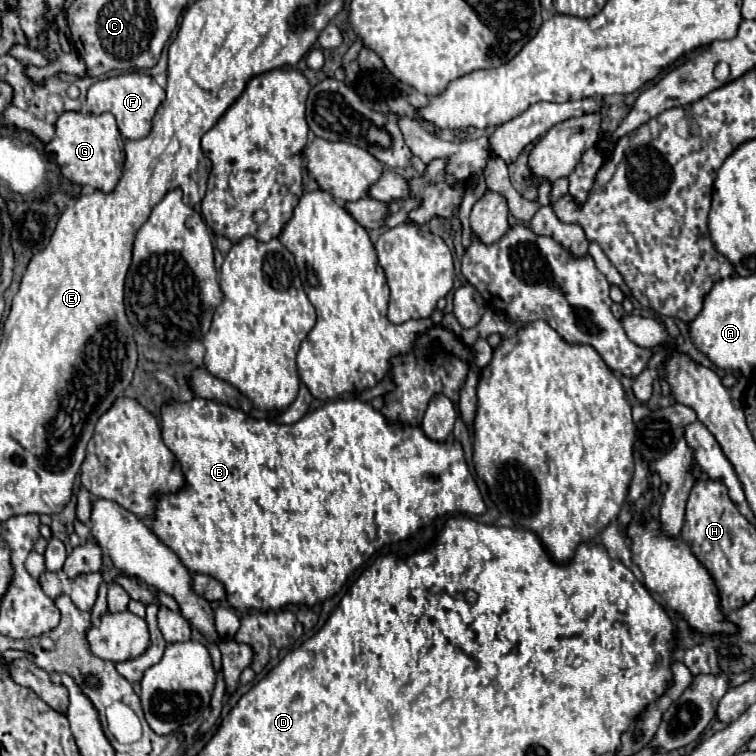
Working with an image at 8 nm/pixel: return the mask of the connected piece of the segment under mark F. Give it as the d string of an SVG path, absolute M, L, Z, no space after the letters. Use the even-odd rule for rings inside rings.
M145 70L139 71L143 73L126 73L126 75L118 75L110 77L110 79L100 79L88 89L88 97L86 97L88 111L90 113L110 111L116 117L118 129L126 139L140 139L140 137L148 135L152 117L154 117L158 105L166 97L164 90L167 85L167 71L154 76L144 75ZM158 75L164 75L164 85L156 79Z

